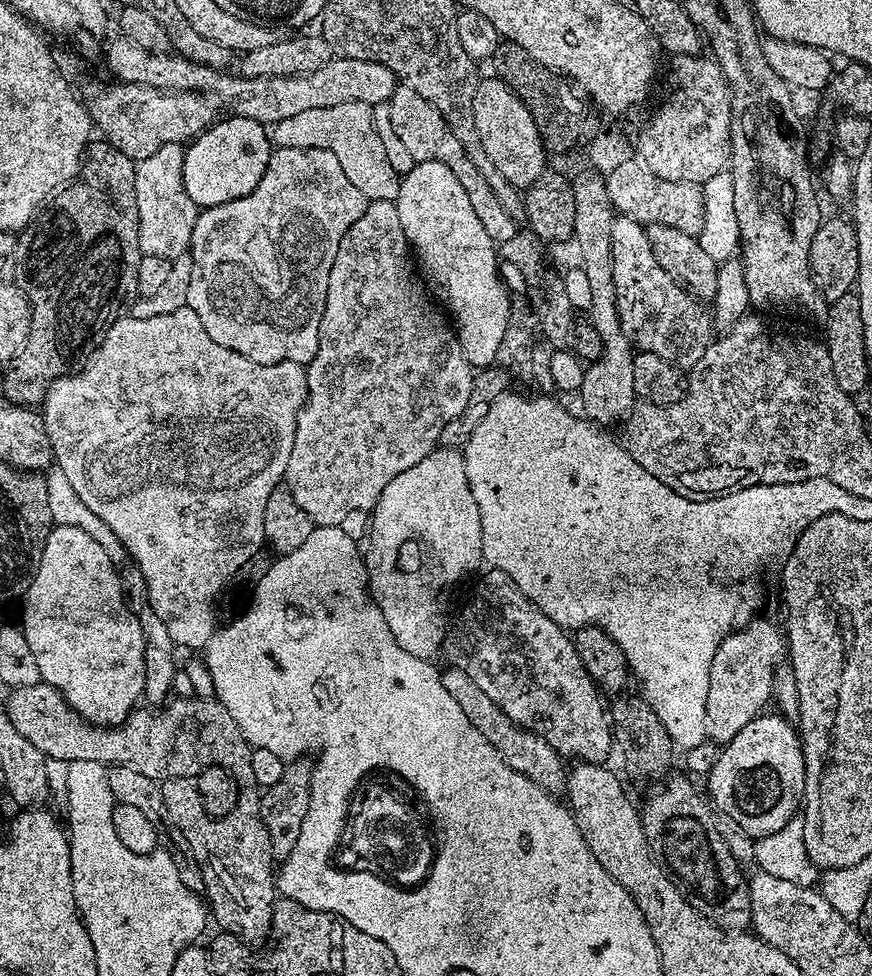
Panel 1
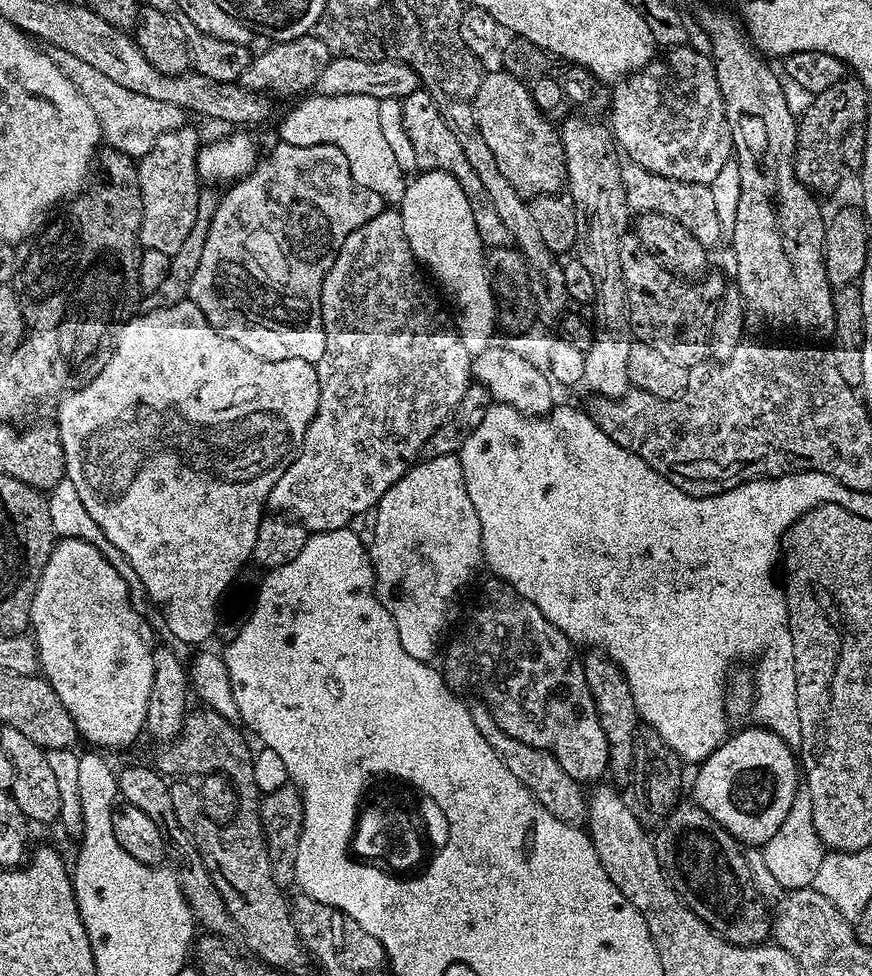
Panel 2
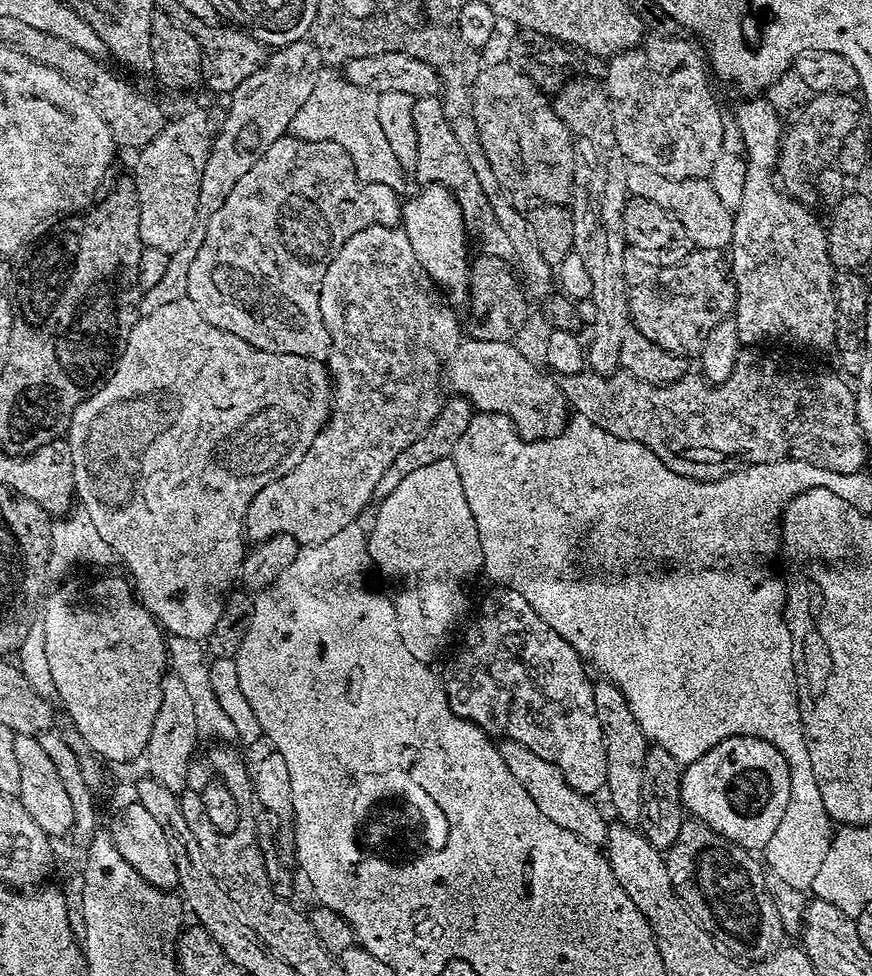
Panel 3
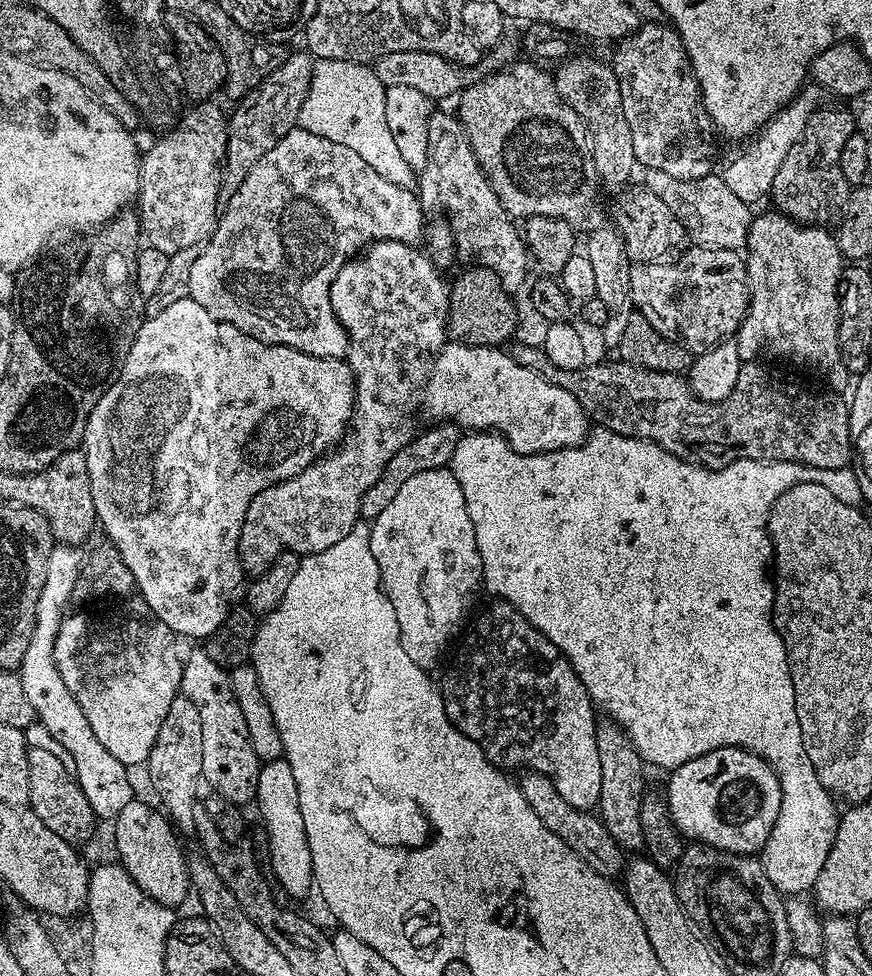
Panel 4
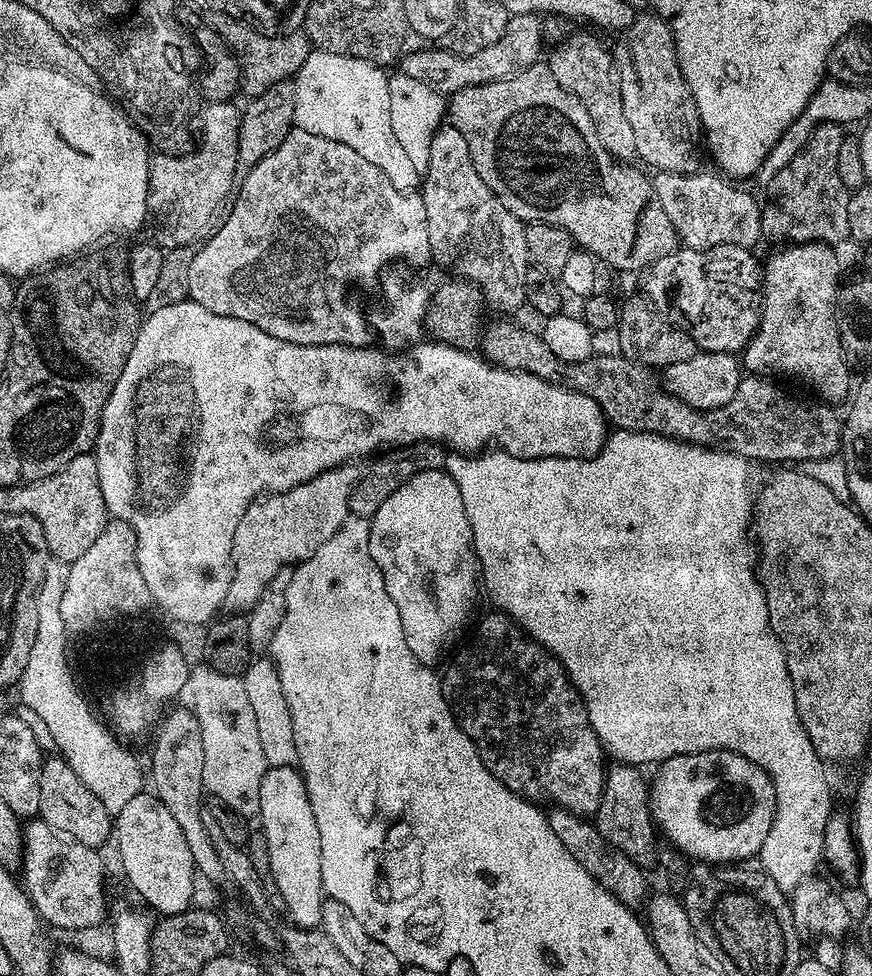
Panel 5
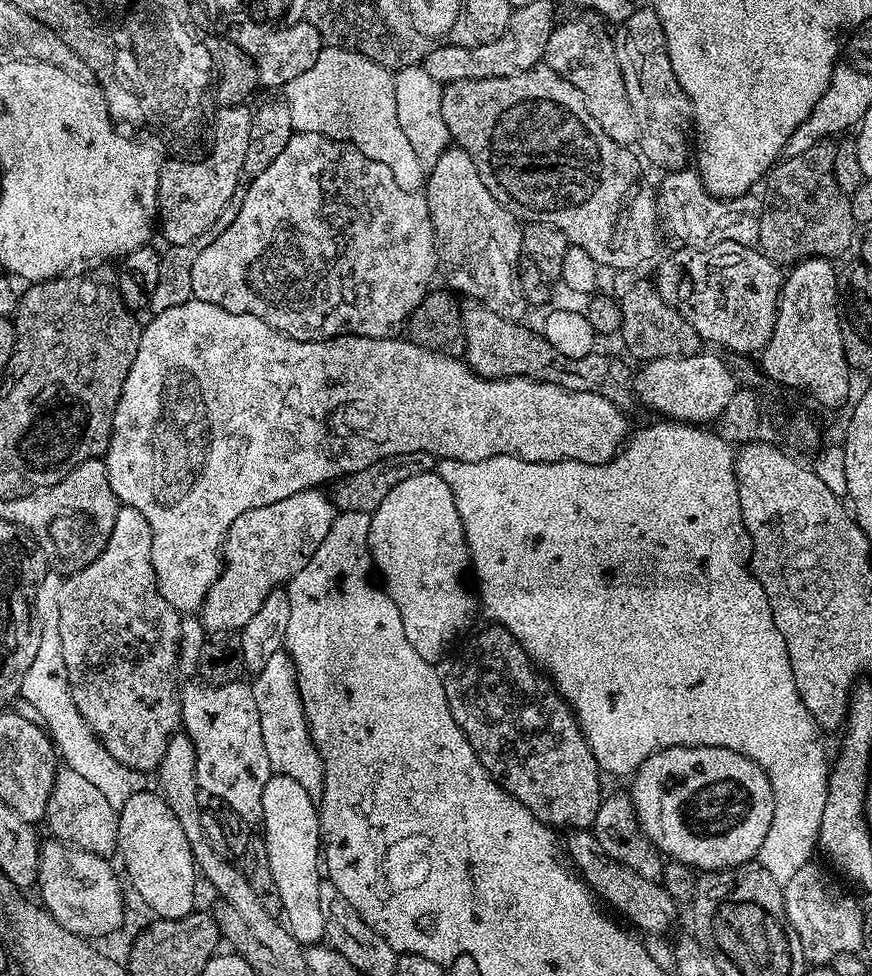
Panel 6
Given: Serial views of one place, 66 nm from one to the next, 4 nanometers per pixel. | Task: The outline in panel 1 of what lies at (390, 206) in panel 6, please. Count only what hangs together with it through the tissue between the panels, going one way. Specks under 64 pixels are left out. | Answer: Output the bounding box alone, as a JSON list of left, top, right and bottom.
[186,148,370,366]

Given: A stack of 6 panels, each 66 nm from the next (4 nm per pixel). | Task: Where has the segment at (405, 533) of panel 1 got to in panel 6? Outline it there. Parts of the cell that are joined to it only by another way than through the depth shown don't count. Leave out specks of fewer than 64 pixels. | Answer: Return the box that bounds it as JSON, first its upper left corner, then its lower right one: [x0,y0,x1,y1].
[368,471,478,662]

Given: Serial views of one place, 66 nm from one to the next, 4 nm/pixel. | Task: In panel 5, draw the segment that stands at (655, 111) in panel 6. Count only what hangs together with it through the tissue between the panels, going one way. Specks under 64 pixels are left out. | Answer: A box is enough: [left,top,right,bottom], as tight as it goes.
[614,14,702,176]

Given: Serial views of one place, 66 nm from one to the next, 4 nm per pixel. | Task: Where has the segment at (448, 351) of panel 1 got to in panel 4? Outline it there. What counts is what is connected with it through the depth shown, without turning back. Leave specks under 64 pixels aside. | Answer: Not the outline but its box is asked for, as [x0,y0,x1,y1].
[240,240,450,574]

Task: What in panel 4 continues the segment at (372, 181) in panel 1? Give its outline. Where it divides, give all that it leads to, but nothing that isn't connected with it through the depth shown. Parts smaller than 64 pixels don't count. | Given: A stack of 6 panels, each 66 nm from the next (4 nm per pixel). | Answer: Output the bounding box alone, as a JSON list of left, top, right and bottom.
[298,59,418,189]

